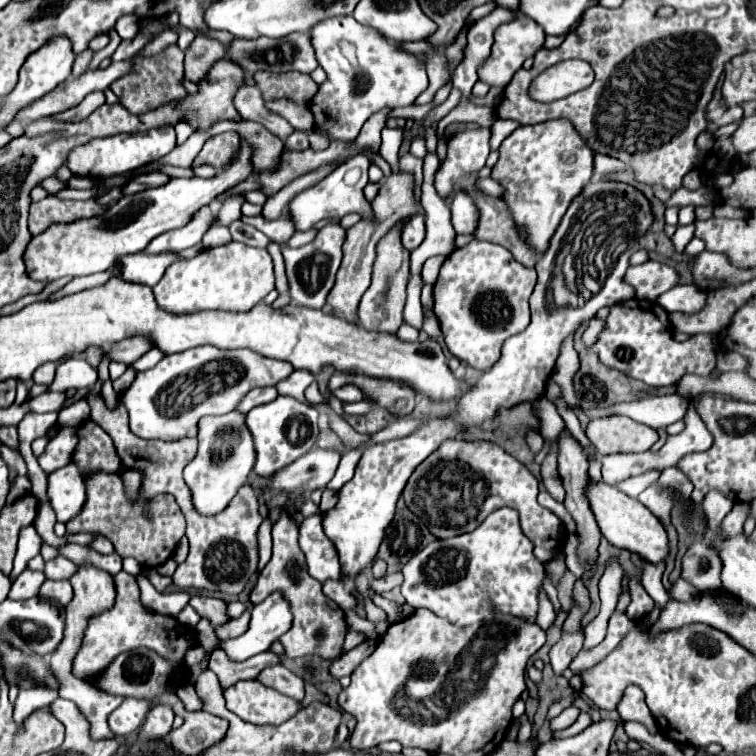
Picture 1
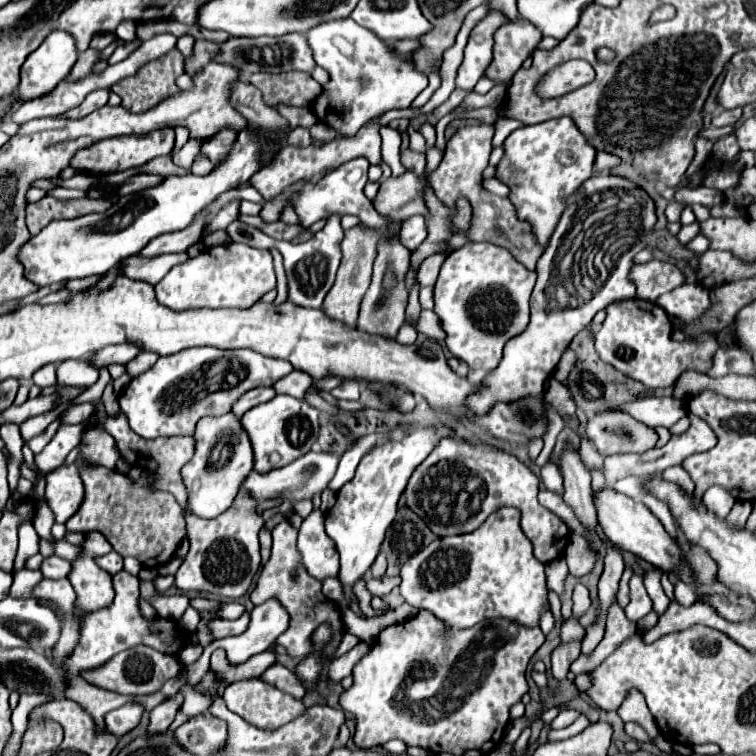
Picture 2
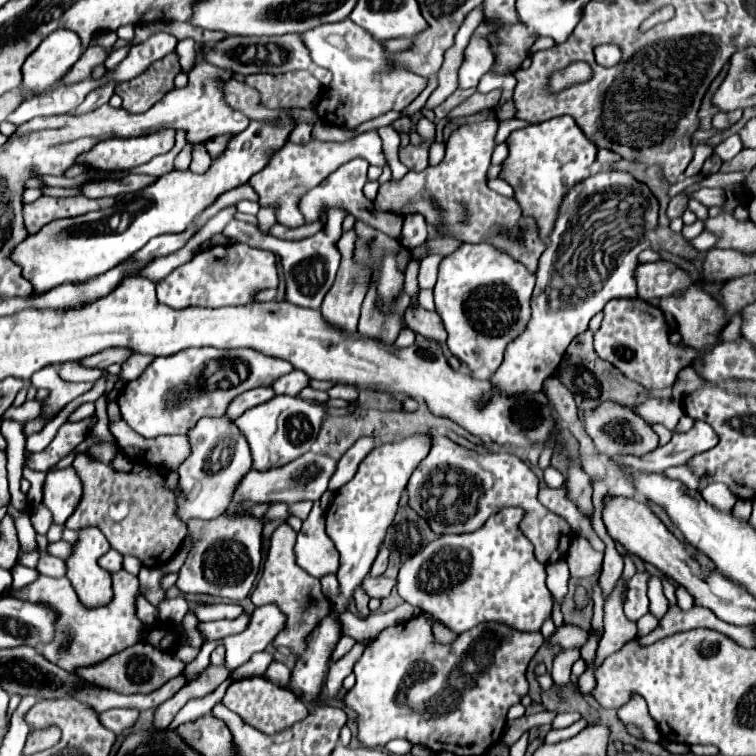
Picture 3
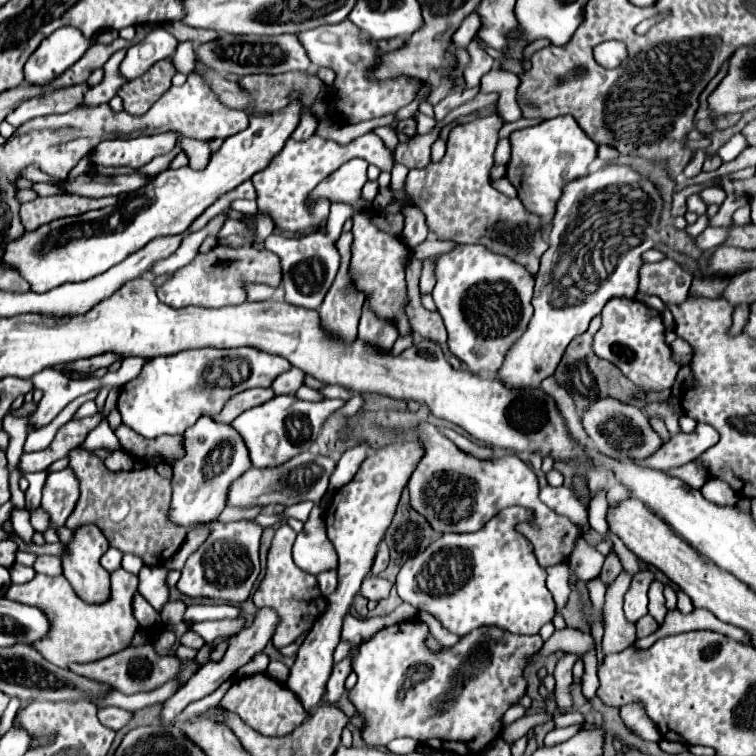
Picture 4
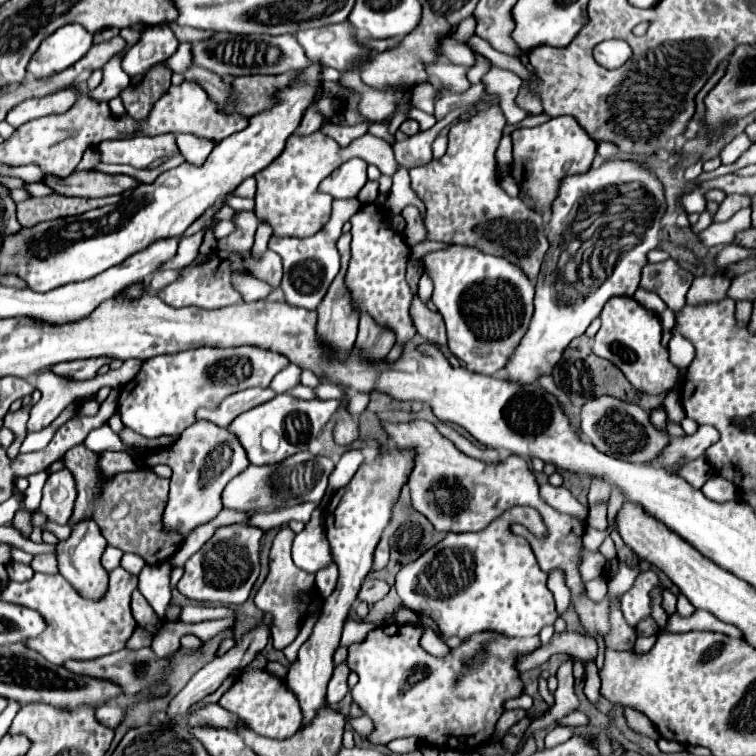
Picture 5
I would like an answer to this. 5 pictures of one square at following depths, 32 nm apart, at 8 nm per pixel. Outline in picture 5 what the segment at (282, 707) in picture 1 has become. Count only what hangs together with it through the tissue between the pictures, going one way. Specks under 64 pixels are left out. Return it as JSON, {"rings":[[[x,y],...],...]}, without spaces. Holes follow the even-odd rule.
{"rings":[[[250,670],[240,674],[232,688],[220,698],[220,706],[246,720],[254,732],[268,738],[284,740],[286,736],[292,736],[302,724],[302,710],[294,692],[286,688],[284,680],[276,678],[266,670]]]}

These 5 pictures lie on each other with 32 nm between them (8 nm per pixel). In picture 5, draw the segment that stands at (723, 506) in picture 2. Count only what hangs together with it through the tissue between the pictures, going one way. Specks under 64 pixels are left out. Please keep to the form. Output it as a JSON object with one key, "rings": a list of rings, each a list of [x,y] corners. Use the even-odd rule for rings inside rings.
{"rings":[[[714,474],[710,476],[710,480],[702,486],[702,494],[714,502],[730,502],[730,500],[738,500],[738,492],[734,488],[732,482],[728,482],[726,478]]]}

